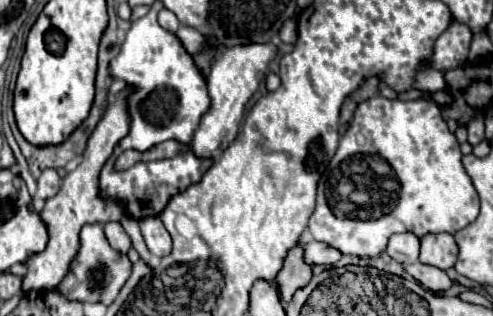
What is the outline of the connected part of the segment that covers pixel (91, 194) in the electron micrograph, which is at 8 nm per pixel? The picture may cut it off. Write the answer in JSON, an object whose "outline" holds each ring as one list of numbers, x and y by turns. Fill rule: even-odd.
{"outline":[[123,87,113,103,107,105,101,121,97,123,97,127,93,129,85,153,83,153,83,161,79,163,79,167,71,173,67,173,67,177,63,179,61,189,57,191,57,195,49,197,45,201,45,207,41,211,41,219,45,221,47,229,49,229,49,243,45,247,45,251,35,253,29,257,27,261,27,275,23,277,23,289,31,291,31,289,53,289,61,283,61,279,65,277,71,259,75,257,77,249,79,249,79,231,85,223,107,223,107,221,119,221,125,213,125,207,117,201,117,199,101,199,99,193,99,173,105,165,105,161,111,157,113,147,129,133,129,111,127,111,127,99,133,93,133,87]]}

